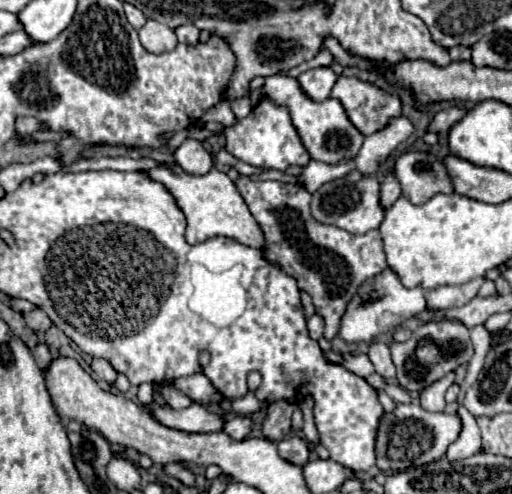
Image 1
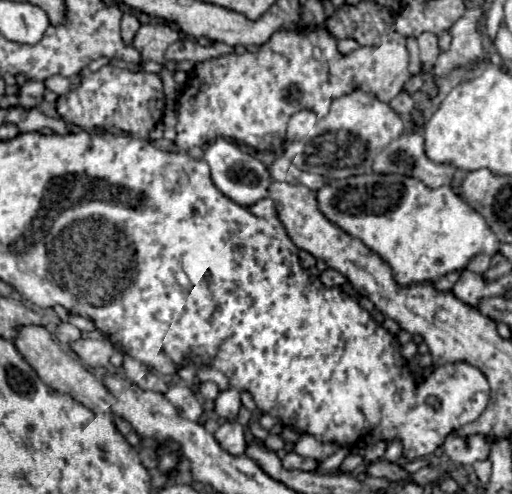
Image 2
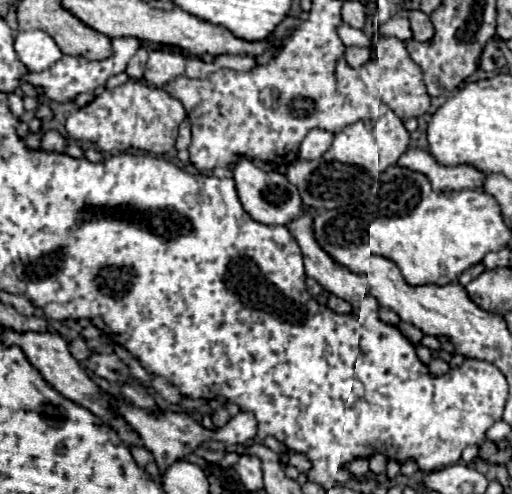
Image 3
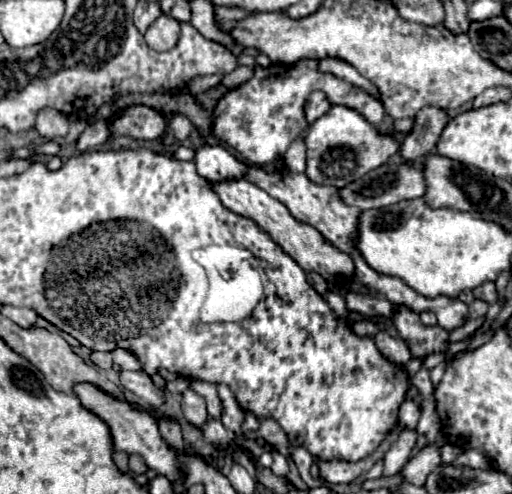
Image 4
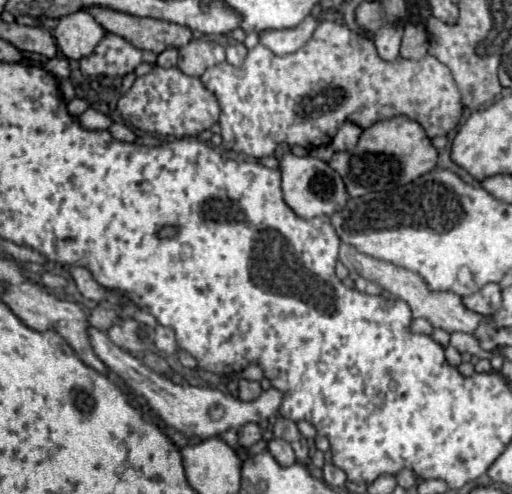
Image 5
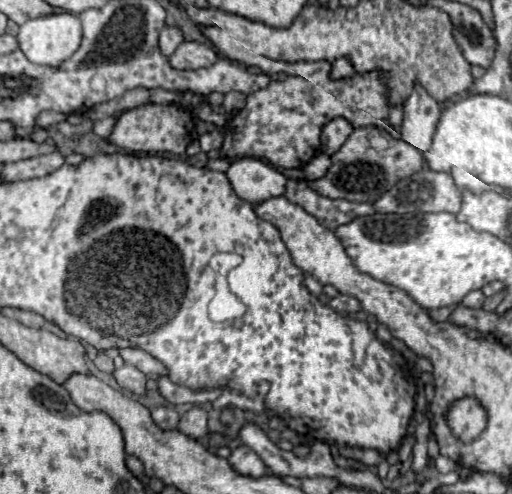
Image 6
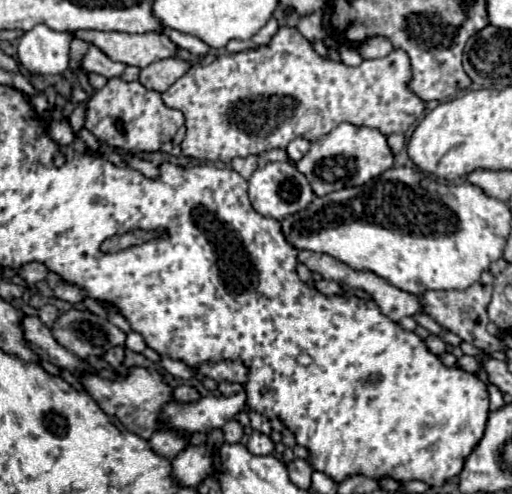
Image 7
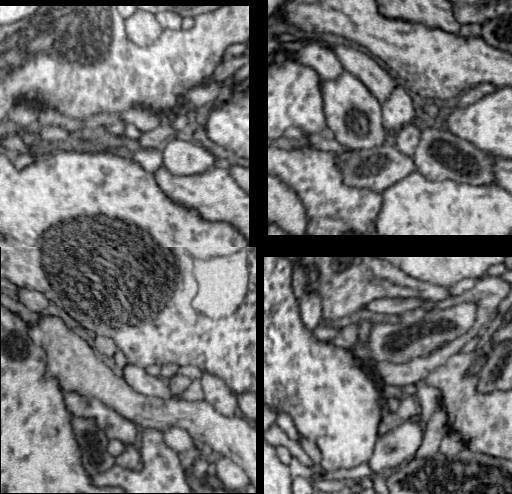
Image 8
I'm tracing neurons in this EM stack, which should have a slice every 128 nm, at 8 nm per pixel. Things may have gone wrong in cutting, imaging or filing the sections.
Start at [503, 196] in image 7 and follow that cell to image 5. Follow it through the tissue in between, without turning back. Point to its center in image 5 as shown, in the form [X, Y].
[508, 189]

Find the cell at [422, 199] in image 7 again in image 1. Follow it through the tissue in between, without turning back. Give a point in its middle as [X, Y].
[450, 240]

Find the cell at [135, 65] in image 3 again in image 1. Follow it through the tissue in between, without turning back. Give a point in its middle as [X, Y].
[135, 19]

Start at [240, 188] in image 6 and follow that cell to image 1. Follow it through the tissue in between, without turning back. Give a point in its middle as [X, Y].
[192, 157]

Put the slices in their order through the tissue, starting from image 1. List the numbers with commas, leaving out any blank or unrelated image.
1, 8, 4, 6, 2, 3, 5, 7

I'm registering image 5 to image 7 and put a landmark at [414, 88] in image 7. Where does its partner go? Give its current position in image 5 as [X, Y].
[446, 92]

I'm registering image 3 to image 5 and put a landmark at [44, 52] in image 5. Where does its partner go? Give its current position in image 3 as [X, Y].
[6, 73]

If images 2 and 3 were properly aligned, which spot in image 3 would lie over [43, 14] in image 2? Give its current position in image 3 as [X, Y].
[54, 39]

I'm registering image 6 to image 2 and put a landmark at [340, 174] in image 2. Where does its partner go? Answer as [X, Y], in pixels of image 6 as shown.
[357, 201]

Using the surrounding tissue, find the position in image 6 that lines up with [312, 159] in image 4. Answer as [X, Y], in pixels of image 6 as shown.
[337, 169]

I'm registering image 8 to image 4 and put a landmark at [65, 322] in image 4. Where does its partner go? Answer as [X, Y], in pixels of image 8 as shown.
[71, 300]

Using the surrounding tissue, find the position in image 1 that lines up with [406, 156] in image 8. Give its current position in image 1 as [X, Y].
[396, 180]

